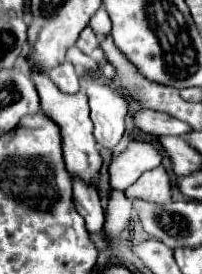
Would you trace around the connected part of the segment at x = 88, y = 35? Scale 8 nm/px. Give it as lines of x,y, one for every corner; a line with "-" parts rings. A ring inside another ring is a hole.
86,27
86,29
80,33
80,39
78,39
76,47
78,47
78,49
82,49
86,55
90,55
94,49
98,49
98,47
100,47
100,39
92,33
92,29
90,29
90,27

